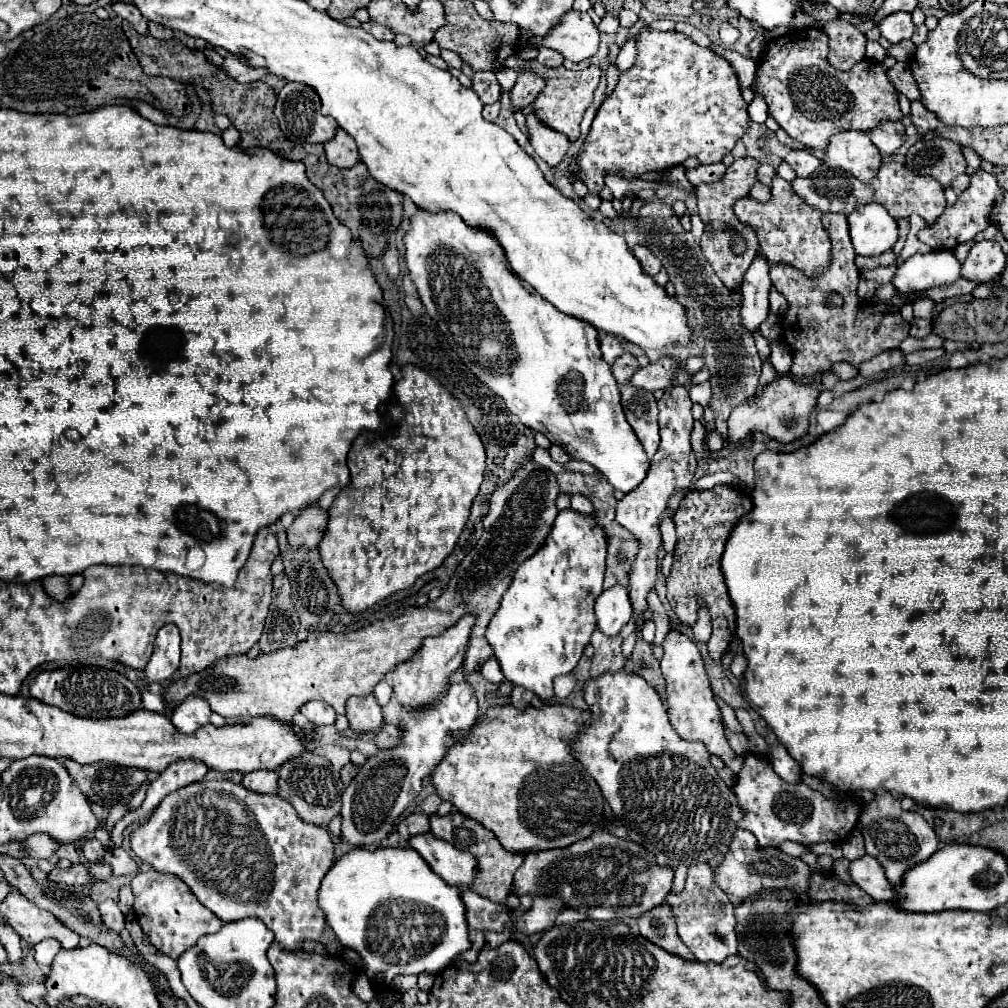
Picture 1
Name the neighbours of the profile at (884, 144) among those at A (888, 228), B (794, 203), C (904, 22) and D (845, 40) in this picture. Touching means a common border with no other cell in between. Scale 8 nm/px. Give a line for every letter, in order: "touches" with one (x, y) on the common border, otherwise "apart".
A: apart
B: apart
C: apart
D: apart

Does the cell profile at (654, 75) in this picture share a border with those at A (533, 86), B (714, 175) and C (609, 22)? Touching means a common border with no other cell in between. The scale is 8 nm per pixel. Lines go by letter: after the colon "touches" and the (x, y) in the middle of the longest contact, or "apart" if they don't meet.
A: apart
B: touches (710, 163)
C: apart

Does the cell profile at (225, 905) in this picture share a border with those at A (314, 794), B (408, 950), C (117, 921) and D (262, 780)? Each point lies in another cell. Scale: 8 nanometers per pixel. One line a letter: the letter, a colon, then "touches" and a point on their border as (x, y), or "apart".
A: touches (297, 813)
B: touches (317, 893)
C: apart
D: touches (256, 792)

